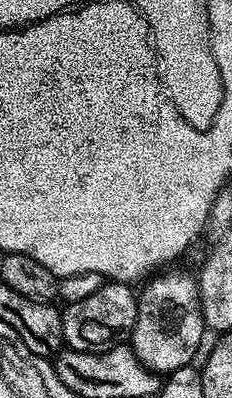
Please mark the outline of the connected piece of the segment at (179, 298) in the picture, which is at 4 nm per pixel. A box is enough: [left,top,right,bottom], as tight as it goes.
[129,274,205,376]

